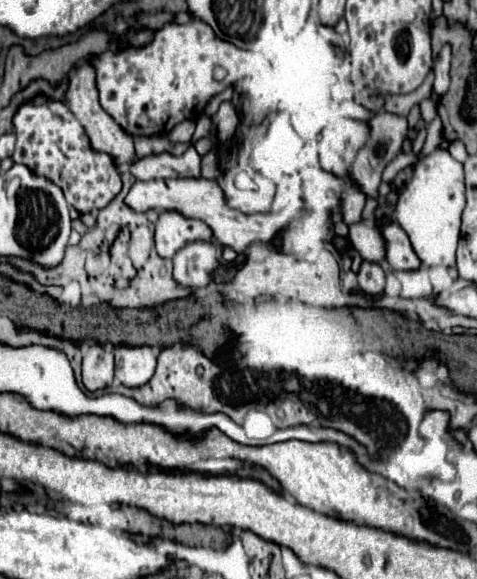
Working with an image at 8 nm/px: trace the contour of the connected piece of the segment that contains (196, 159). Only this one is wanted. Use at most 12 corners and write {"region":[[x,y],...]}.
{"region":[[158,154],[130,166],[138,180],[200,178],[200,154]]}

